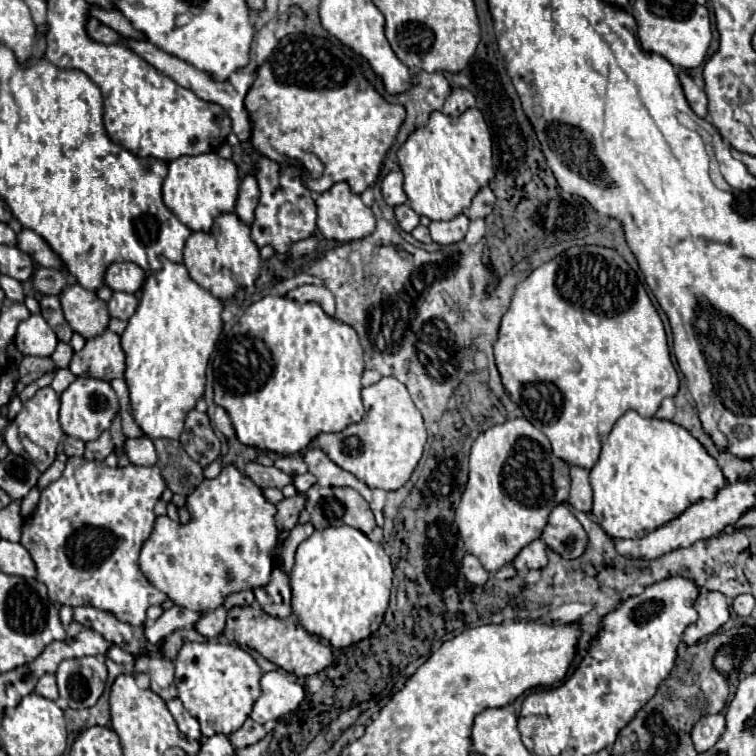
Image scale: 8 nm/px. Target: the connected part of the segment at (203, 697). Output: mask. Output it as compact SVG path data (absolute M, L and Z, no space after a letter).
M185 644L175 664L175 684L179 690L179 700L187 708L191 716L195 716L201 724L203 736L213 734L233 734L239 730L245 722L245 718L251 714L255 700L261 696L259 680L263 676L259 664L253 660L253 656L239 646L231 644Z

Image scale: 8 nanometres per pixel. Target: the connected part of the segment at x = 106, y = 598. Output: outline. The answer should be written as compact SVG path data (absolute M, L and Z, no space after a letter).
M73 456L59 480L49 484L39 498L35 514L25 520L21 544L29 550L35 566L37 580L49 590L49 600L67 606L95 606L111 612L117 620L131 626L143 626L147 622L147 608L163 604L165 592L157 590L139 568L139 552L149 540L155 528L155 504L161 500L167 482L159 466L137 466L127 464L121 468L109 468L99 460L85 460Z

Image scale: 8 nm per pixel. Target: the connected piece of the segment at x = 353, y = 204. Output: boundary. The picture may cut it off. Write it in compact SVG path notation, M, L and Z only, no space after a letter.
M347 182L333 184L317 198L319 232L337 242L351 242L375 230L375 216L363 200L351 192Z

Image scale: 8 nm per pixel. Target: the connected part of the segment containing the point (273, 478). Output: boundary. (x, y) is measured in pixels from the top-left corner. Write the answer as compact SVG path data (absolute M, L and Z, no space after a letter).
M249 462L247 466L245 466L245 470L243 470L243 474L247 476L247 478L251 478L259 488L267 488L267 486L271 486L271 488L283 488L283 486L287 486L287 484L291 484L291 476L289 474L285 474L285 472L281 472L281 470L277 470L277 468L267 468L267 466L261 466L261 464L257 464L257 462Z

